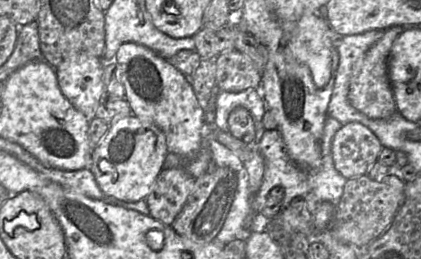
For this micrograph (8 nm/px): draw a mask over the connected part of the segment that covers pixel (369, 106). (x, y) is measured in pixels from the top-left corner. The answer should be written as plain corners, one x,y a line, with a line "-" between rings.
391,26
384,30
377,40
355,63
350,79
348,100
350,104
372,119
386,119
397,112
395,98
388,77
388,58
393,42
405,29
403,26

